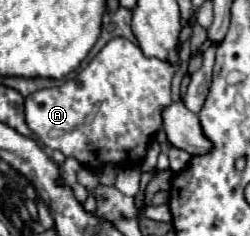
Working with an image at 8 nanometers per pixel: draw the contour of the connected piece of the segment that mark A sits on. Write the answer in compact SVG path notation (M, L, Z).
M124 37L112 39L72 81L64 81L58 87L30 93L26 97L26 123L46 147L58 149L66 157L74 157L84 167L96 169L96 161L98 165L116 163L120 167L138 167L146 157L148 145L162 127L162 111L172 103L170 83L176 71L176 65L146 57L142 49L132 41Z

